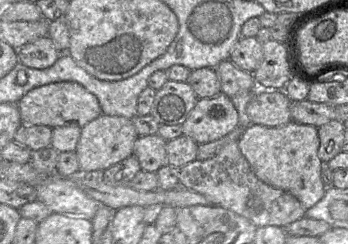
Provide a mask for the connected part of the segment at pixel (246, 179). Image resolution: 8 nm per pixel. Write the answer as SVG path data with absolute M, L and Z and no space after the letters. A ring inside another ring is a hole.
M239 141L225 145L213 158L194 160L180 168L180 186L204 195L211 204L241 215L256 227L279 226L303 218L306 209L292 194L261 181L239 149Z

